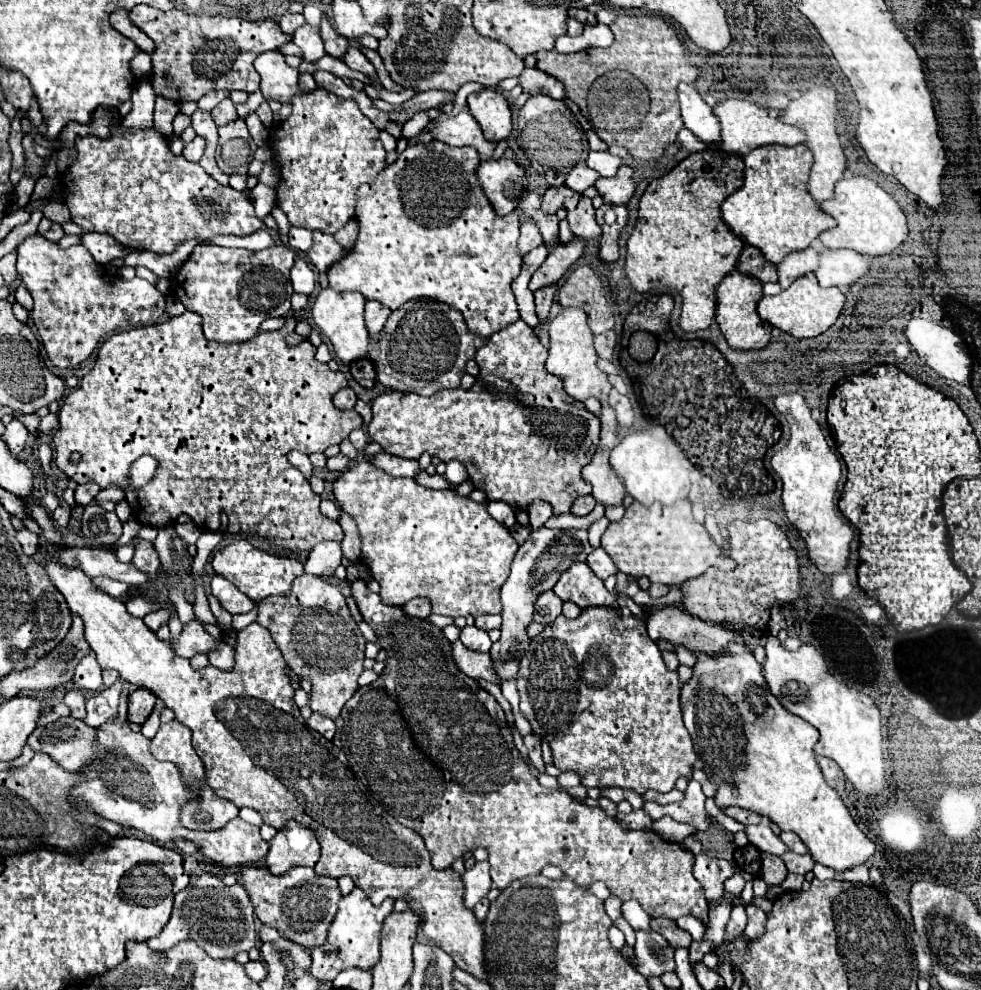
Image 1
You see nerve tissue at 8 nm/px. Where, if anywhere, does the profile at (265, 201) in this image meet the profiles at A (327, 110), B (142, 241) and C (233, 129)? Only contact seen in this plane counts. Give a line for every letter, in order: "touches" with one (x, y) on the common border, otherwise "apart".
A: touches (276, 195)
B: touches (254, 207)
C: apart

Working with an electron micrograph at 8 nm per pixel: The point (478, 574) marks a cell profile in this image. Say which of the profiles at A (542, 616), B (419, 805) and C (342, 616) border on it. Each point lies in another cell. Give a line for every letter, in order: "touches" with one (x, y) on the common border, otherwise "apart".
A: apart
B: touches (388, 603)
C: apart

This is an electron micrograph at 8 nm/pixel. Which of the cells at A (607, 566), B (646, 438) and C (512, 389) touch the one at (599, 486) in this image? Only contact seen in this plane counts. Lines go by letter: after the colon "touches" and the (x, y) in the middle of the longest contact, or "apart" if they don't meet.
A: apart
B: touches (619, 475)
C: touches (583, 468)

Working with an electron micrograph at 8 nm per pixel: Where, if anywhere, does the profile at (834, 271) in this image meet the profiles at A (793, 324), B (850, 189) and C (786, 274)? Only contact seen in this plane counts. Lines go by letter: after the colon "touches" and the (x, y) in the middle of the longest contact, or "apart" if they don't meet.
A: touches (817, 279)
B: touches (857, 251)
C: touches (818, 261)

